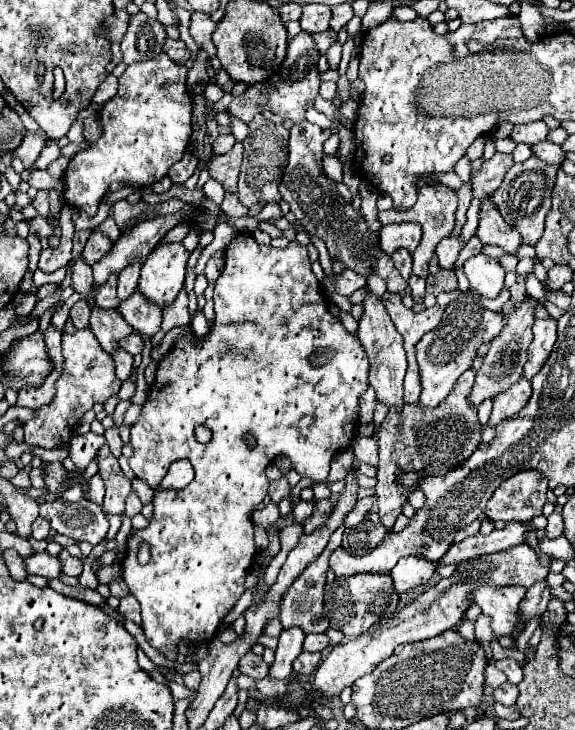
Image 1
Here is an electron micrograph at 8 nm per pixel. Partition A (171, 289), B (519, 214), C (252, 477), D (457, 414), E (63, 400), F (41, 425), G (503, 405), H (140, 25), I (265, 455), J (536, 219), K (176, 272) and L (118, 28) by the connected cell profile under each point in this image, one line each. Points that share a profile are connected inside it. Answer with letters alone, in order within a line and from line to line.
A K
B J
C I
D
E F
G
H
L

